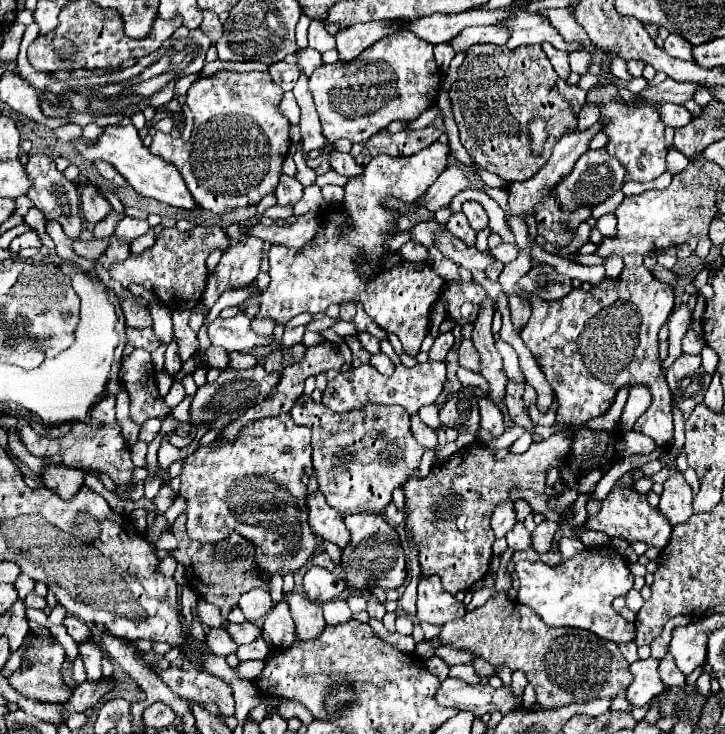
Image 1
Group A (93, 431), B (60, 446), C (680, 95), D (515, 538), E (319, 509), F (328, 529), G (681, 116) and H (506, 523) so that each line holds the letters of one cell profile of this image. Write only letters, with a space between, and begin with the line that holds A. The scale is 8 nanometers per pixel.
A B
C
D
E F
G
H

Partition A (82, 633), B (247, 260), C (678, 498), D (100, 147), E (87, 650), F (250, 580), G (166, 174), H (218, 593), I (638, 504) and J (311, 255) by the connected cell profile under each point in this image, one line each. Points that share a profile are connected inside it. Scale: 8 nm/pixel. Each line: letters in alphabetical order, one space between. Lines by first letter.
A
B
C
D G
E
F H
I
J

